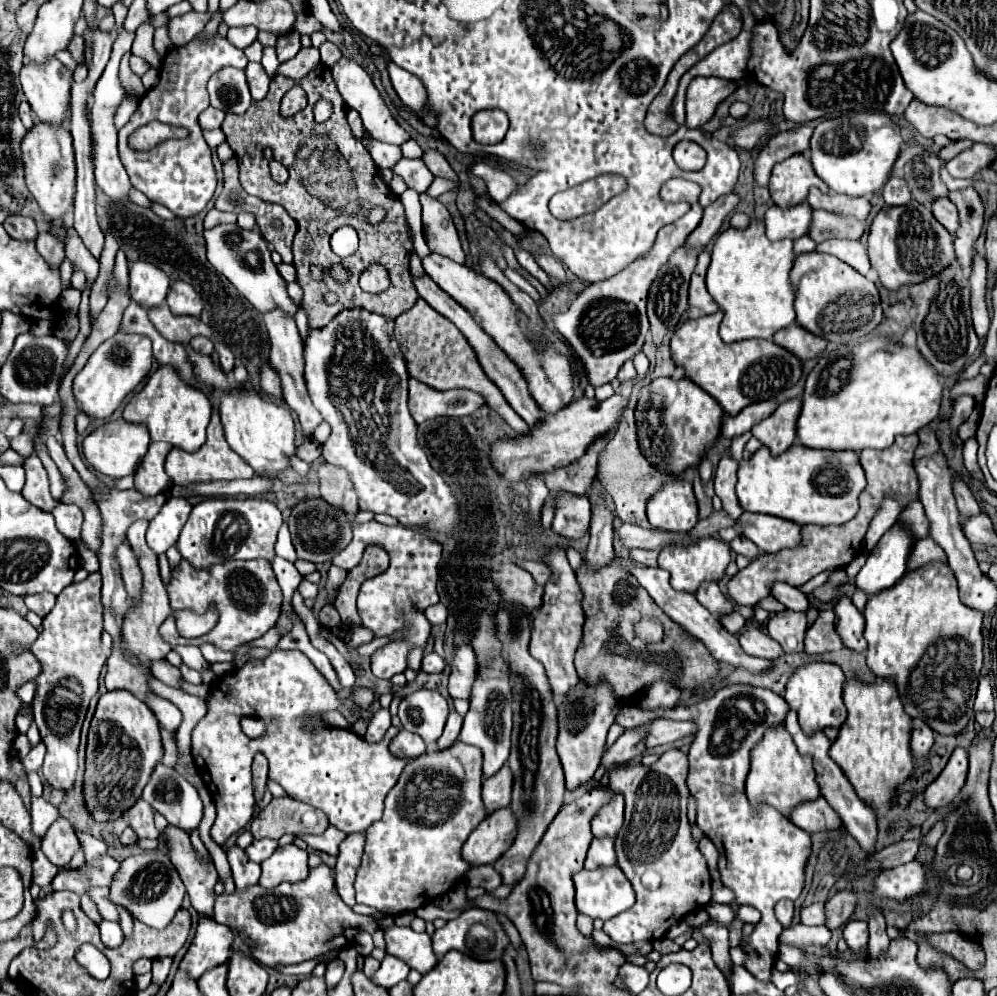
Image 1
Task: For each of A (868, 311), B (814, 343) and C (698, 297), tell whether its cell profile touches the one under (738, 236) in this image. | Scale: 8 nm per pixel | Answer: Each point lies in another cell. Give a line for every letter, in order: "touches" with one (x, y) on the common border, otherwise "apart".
A: touches (792, 289)
B: touches (782, 328)
C: touches (706, 285)

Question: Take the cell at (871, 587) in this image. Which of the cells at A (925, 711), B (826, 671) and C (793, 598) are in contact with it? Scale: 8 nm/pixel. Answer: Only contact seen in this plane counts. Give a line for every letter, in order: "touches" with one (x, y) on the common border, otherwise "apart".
A: touches (889, 588)
B: apart
C: apart

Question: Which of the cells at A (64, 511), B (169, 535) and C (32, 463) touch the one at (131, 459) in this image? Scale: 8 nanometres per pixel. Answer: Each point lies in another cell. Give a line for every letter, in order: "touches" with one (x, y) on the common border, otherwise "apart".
A: apart
B: apart
C: apart

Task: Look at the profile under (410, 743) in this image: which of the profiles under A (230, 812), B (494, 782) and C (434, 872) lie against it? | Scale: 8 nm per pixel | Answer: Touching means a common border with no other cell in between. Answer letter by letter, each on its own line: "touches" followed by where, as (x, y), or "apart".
A: touches (395, 756)
B: apart
C: touches (418, 755)

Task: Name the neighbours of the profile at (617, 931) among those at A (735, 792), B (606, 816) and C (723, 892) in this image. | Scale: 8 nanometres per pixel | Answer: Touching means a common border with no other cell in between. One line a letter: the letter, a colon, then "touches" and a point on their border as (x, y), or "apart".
A: touches (686, 775)
B: touches (623, 811)
C: touches (711, 890)

